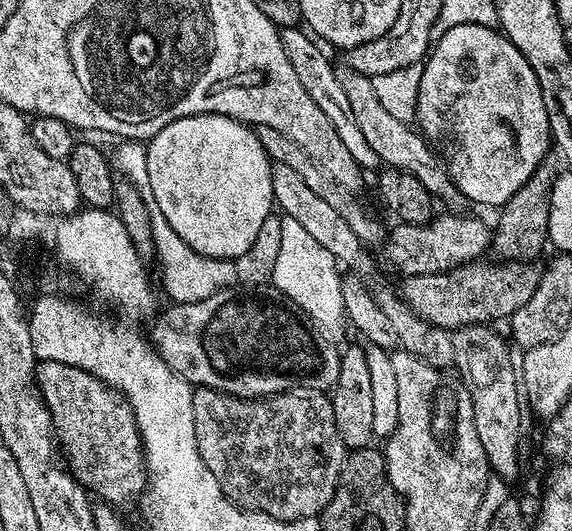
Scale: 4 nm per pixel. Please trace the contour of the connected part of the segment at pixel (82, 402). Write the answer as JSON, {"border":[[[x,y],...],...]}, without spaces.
{"border":[[[40,361],[34,369],[34,385],[50,411],[59,448],[77,483],[84,486],[89,494],[96,496],[97,493],[98,496],[105,497],[109,506],[121,507],[120,505],[130,504],[132,500],[133,504],[145,492],[148,470],[144,463],[144,442],[140,440],[139,427],[131,403],[120,390],[112,388],[92,373],[82,371],[78,367],[70,367],[70,363]]]}

